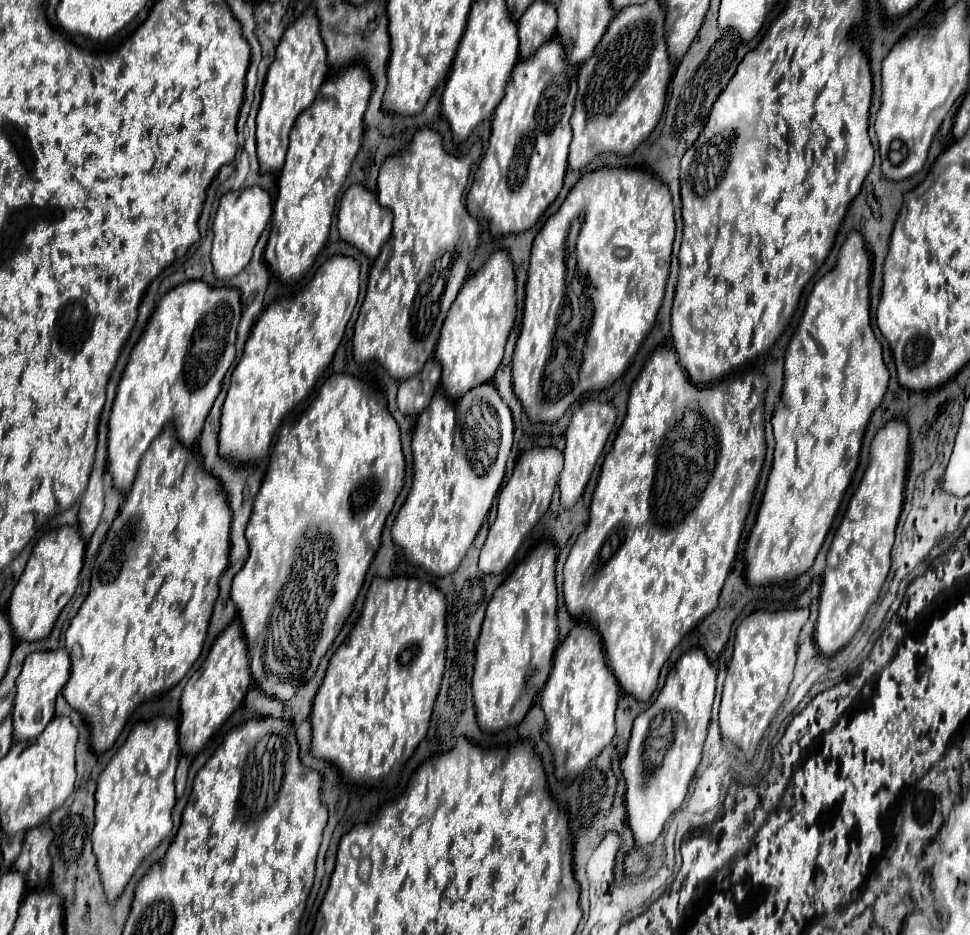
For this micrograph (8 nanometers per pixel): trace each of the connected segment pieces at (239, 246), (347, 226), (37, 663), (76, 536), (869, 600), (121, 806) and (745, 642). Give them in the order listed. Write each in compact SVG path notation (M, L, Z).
M251 186L241 192L223 194L215 220L213 220L213 250L211 262L217 278L233 278L239 274L253 256L253 248L271 218L271 196L261 186Z
M353 184L345 190L341 202L339 202L339 216L337 216L337 228L345 242L357 246L363 254L369 258L377 258L381 246L391 236L391 212L385 212L385 208L379 206L375 192L367 190L361 184Z
M65 648L33 652L25 658L23 670L17 680L17 694L13 704L13 736L15 742L21 740L37 740L37 736L45 730L45 726L55 716L55 698L67 684L71 674L69 654Z
M61 526L45 536L41 536L29 556L29 562L13 588L9 600L9 622L19 640L35 642L49 636L59 612L71 600L79 584L79 572L83 566L85 540L77 528Z
M891 420L877 430L869 464L863 480L853 494L849 508L835 532L827 554L823 572L823 586L819 596L819 618L815 626L815 644L823 654L839 652L859 630L867 610L877 600L879 590L891 566L891 546L895 540L895 526L903 506L903 488L909 466L909 426L901 420Z
M169 716L139 722L101 772L95 792L93 852L107 900L117 900L141 860L151 854L171 832L171 810L175 806L175 770L181 748L177 724Z
M809 608L762 609L749 614L735 632L735 650L723 686L719 724L721 734L739 746L747 758L753 758L763 732L785 700L797 658L797 636L807 618Z

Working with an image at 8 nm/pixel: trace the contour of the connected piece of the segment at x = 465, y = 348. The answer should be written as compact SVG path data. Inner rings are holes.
M497 250L489 260L467 278L465 286L451 306L435 350L443 374L441 386L451 400L461 398L477 384L493 380L495 370L501 364L507 338L515 324L515 272L507 250Z

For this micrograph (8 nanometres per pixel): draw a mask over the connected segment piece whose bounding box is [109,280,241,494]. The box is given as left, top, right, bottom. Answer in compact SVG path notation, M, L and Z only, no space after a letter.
M203 280L179 284L161 298L135 350L131 350L113 402L109 472L117 490L129 492L141 456L167 422L175 422L177 436L187 448L197 444L209 408L221 390L221 380L235 358L239 316L239 292L235 288L213 288Z

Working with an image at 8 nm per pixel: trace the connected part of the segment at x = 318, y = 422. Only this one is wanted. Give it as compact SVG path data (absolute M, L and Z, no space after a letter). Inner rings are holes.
M333 374L319 390L319 394L315 396L315 400L297 416L297 418L289 418L285 420L285 424L281 426L273 452L271 452L271 460L263 478L263 484L253 500L253 512L251 512L251 520L247 524L247 542L249 542L249 558L245 562L245 566L241 568L241 572L233 578L233 588L231 588L231 600L235 602L237 610L239 610L239 618L243 624L243 632L245 632L245 640L249 646L249 656L251 656L251 672L255 682L261 686L261 690L265 694L289 700L293 698L295 690L299 684L305 684L317 670L319 660L327 654L329 646L333 644L333 640L337 638L337 634L341 632L347 616L353 610L353 604L357 600L357 594L363 586L365 574L369 570L371 560L375 558L379 546L381 546L381 532L383 526L393 510L393 504L399 496L399 492L403 490L405 484L405 460L403 460L403 452L401 452L401 440L399 440L399 426L395 422L395 418L389 414L387 410L387 400L385 394L371 386L373 382L367 378L357 378L351 374Z

